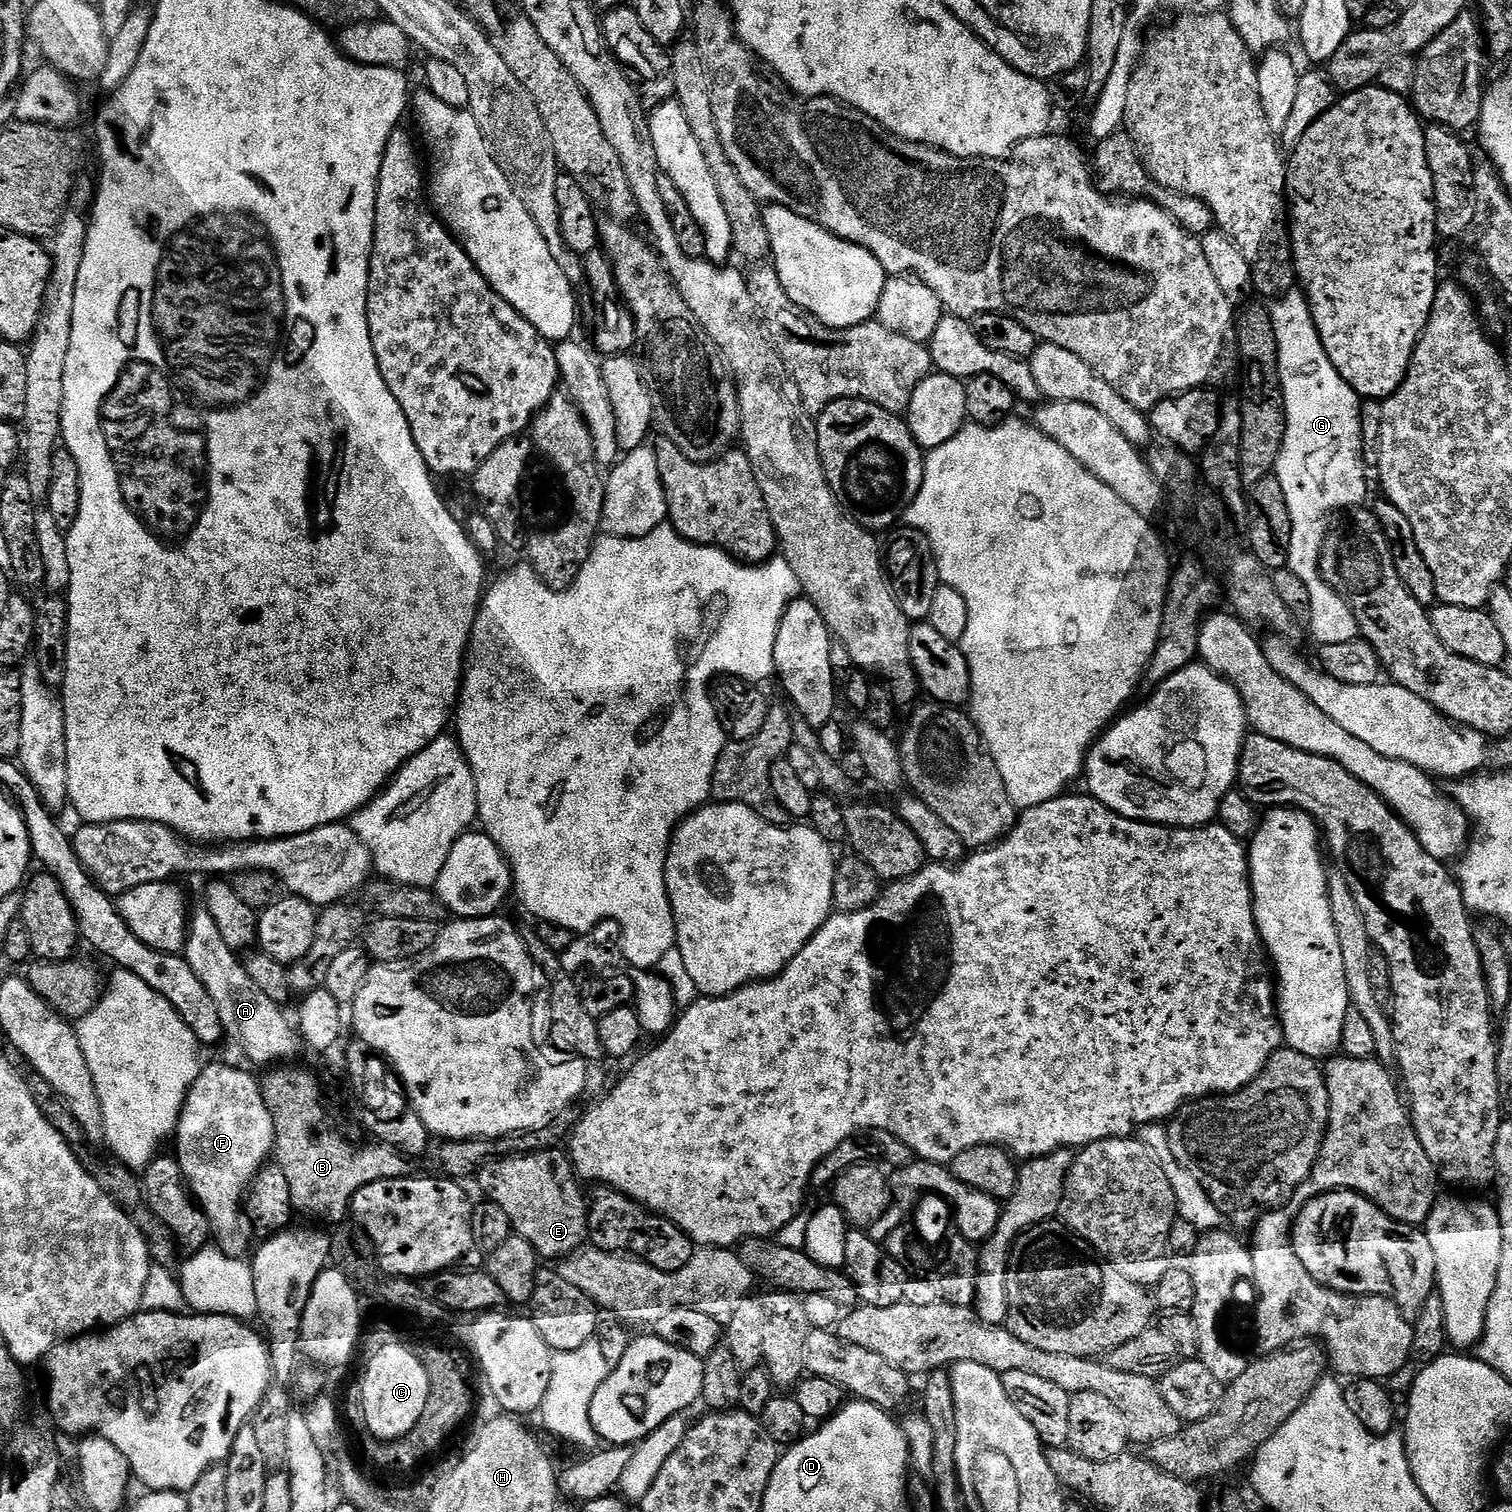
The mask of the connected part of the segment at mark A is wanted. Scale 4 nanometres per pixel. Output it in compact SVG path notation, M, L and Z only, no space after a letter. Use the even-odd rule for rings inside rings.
M203 906L193 907L188 922L188 938L184 941L182 953L190 962L190 970L202 978L202 986L206 986L210 998L214 998L214 1006L218 1006L218 1018L222 1018L222 1026L229 1037L240 1043L240 1048L256 1064L276 1066L288 1062L299 1048L302 1041L297 1029L284 1017L285 1009L275 1004L258 986L254 986L254 978L246 974L241 957L226 946L218 926L208 909Z

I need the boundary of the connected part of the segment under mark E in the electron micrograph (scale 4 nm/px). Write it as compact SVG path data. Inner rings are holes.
M567 1151L492 1158L479 1169L479 1180L483 1195L505 1211L511 1231L526 1238L526 1242L534 1246L536 1255L545 1261L559 1262L589 1243L588 1204L586 1196L584 1200L580 1193L581 1185Z

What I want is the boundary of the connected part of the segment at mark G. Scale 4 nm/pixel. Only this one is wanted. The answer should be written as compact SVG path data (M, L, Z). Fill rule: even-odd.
M1294 287L1283 296L1275 301L1276 305L1271 305L1270 311L1272 321L1274 322L1274 338L1278 338L1278 374L1280 375L1280 385L1282 386L1282 443L1279 452L1275 453L1276 468L1274 475L1278 478L1278 482L1282 482L1282 494L1286 494L1286 510L1290 510L1290 522L1292 523L1292 537L1290 538L1290 550L1288 551L1288 567L1289 573L1293 572L1298 579L1304 583L1304 592L1308 595L1308 608L1312 611L1312 620L1316 623L1316 641L1317 645L1333 644L1334 642L1350 642L1357 639L1358 629L1356 619L1350 610L1350 606L1346 606L1346 602L1340 597L1339 592L1335 592L1329 584L1325 584L1320 577L1320 551L1324 545L1324 533L1326 531L1327 521L1333 514L1343 513L1345 510L1351 510L1365 503L1364 499L1368 496L1368 480L1364 477L1364 428L1360 425L1360 404L1362 405L1361 397L1356 395L1356 391L1351 388L1342 378L1342 374L1338 374L1338 370L1334 370L1334 362L1330 362L1330 358L1326 354L1326 350L1322 346L1322 338L1318 334L1318 330L1314 326L1314 318L1312 311L1308 305L1308 298L1304 295L1299 287Z

